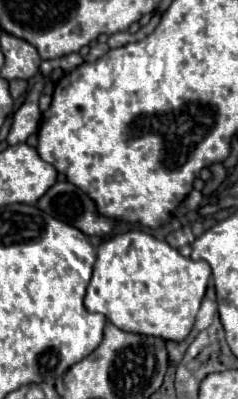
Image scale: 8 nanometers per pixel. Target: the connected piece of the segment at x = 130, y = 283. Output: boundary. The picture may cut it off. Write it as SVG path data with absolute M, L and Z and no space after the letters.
M127 230L99 244L93 278L85 294L85 308L89 312L99 312L107 316L109 322L113 322L117 328L123 328L125 332L159 336L165 340L181 342L193 328L209 278L211 278L211 266L205 260L185 258L165 240L157 240L155 236L143 230Z

